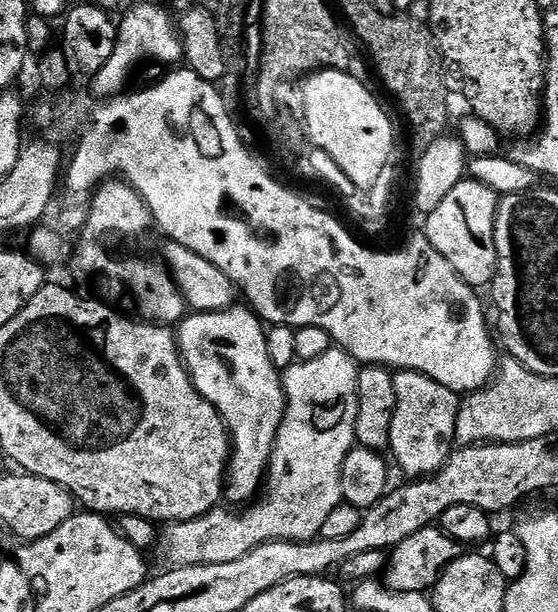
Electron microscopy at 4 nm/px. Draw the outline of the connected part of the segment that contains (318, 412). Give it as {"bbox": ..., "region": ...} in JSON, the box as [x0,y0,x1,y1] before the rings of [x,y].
{"bbox":[160,345,359,567],"region":[[[337,345],[331,346],[330,351],[324,353],[324,357],[316,357],[316,361],[295,361],[291,367],[285,368],[282,387],[286,390],[286,412],[276,433],[268,478],[264,483],[264,494],[245,509],[215,509],[192,521],[169,524],[160,535],[162,555],[170,562],[167,564],[174,567],[220,565],[224,561],[240,561],[244,553],[252,553],[252,549],[265,543],[305,543],[321,536],[328,513],[332,513],[332,509],[344,502],[342,470],[348,453],[356,446],[354,430],[358,408],[359,370],[359,364],[353,357]]]}

